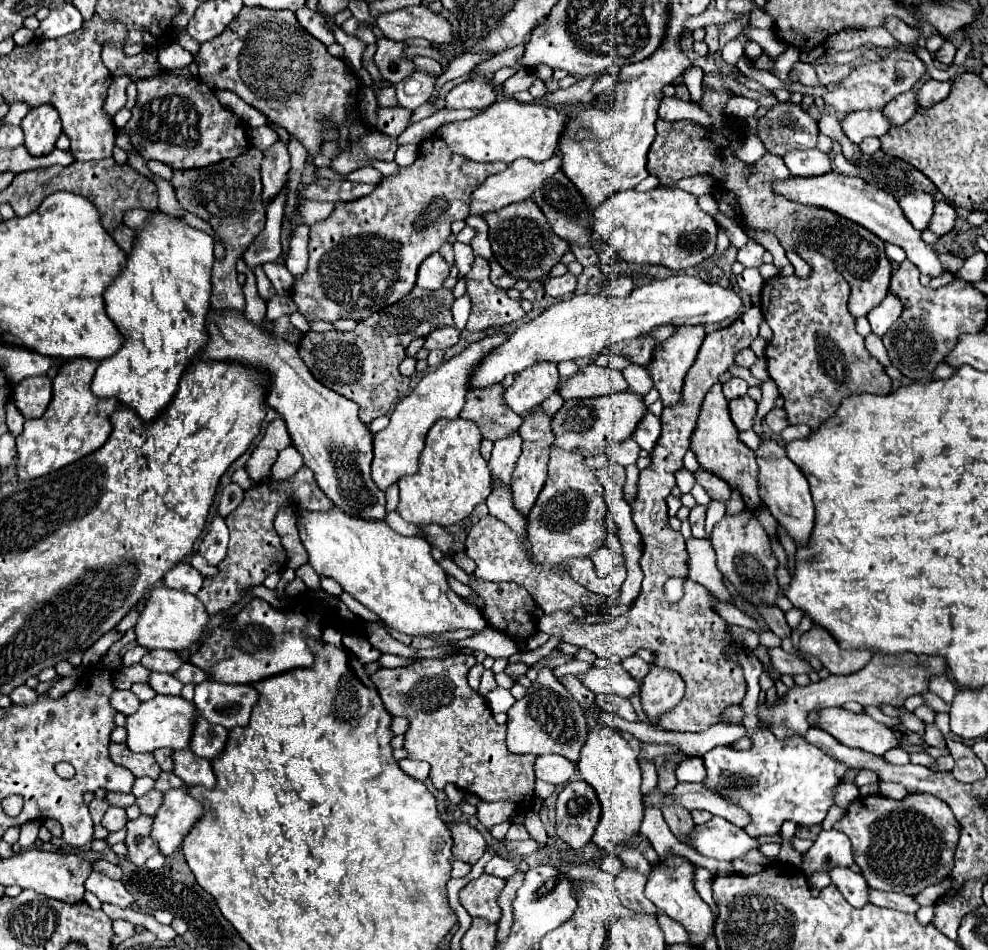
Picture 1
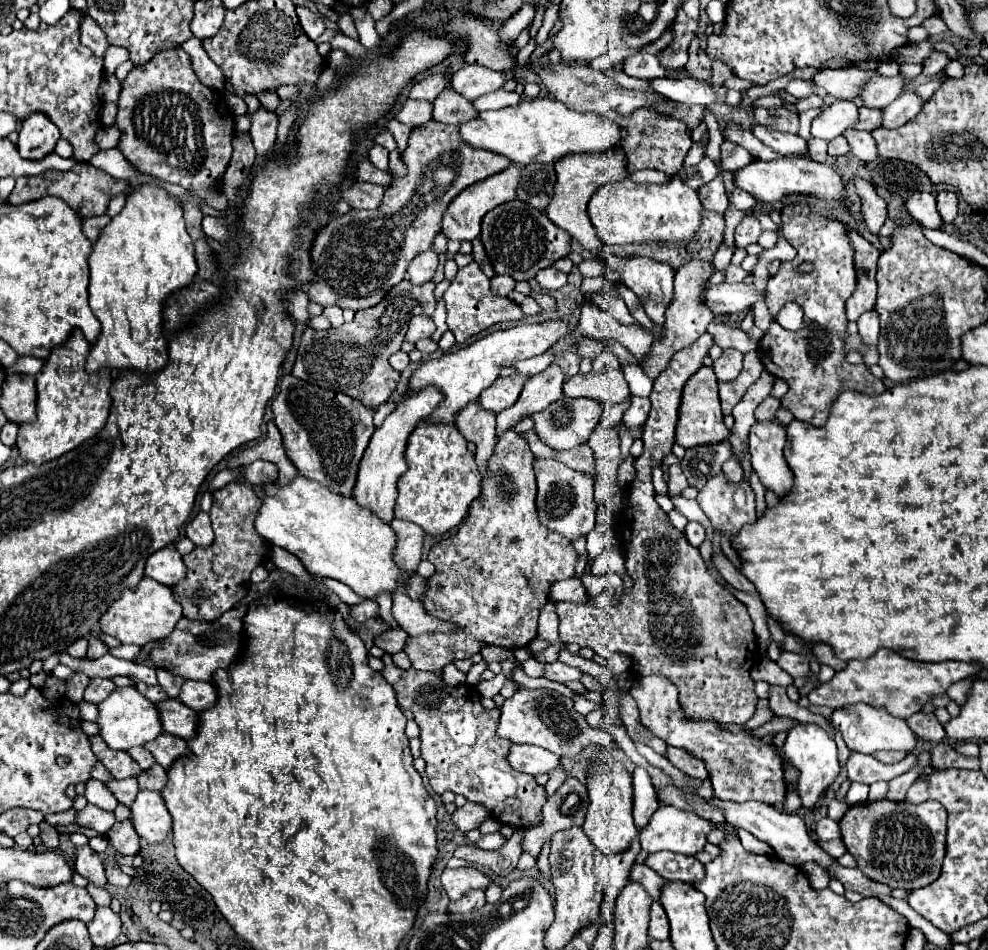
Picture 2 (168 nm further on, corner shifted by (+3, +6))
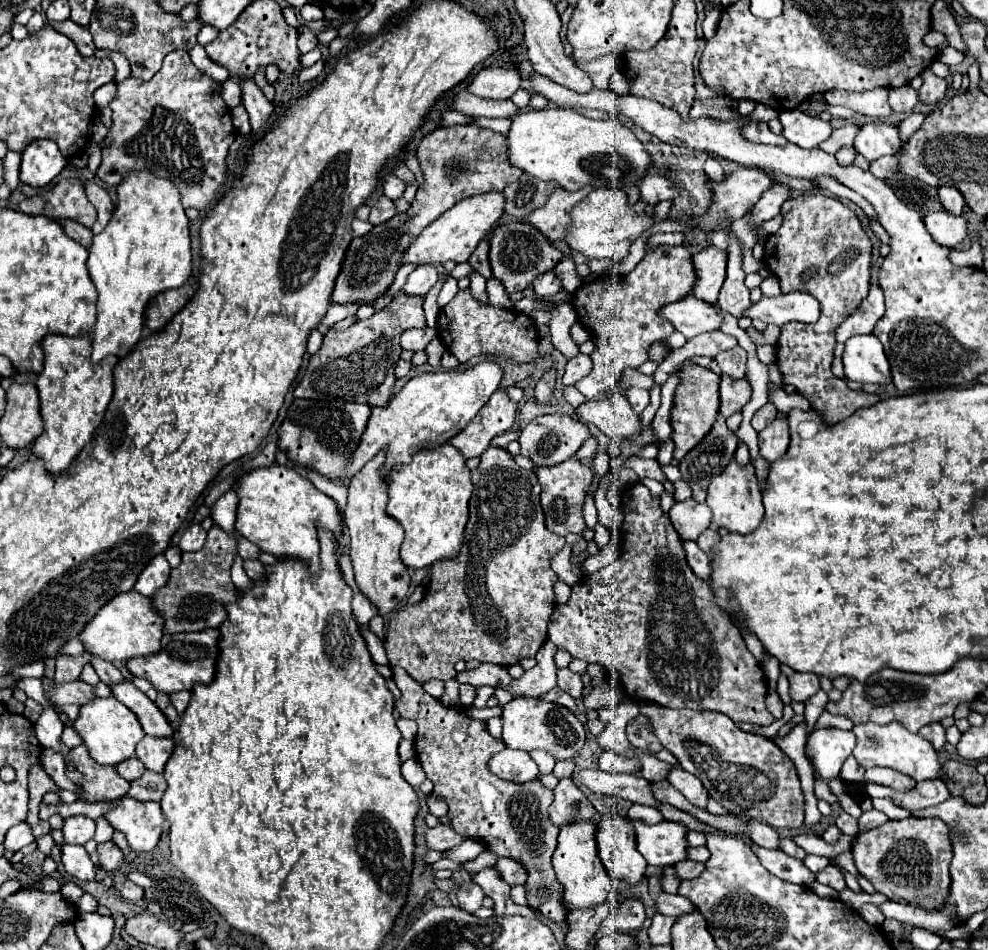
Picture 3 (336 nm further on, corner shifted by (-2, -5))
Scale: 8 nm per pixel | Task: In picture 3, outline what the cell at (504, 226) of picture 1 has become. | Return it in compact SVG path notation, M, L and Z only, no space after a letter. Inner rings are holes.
M508 221L498 225L492 231L490 237L490 267L496 279L500 279L506 287L508 293L514 291L524 291L526 287L530 287L534 283L534 279L542 273L548 273L556 267L556 263L564 257L564 253L560 249L556 249L546 235L542 235L536 227L524 223L524 221Z

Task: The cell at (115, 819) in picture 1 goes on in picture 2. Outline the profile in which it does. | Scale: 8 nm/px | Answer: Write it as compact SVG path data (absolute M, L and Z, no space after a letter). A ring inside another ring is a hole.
M87 804L83 810L77 812L75 824L81 828L91 828L95 832L105 834L115 824L115 816L113 816L113 812L105 812L93 804Z

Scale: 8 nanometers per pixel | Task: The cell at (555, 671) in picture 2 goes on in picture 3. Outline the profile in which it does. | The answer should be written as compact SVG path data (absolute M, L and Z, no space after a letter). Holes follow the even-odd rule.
M546 641L542 645L542 649L536 655L536 667L524 671L524 675L520 679L516 679L510 687L510 693L514 697L538 697L542 693L548 693L556 687L556 663L554 663L554 655L556 655L556 645Z

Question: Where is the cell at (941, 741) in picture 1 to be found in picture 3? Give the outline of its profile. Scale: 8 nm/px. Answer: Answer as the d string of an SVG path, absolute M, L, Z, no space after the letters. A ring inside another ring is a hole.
M930 723L930 725L922 727L918 733L920 733L924 739L928 739L936 751L940 751L940 749L944 747L944 743L946 743L944 727L942 727L940 723Z

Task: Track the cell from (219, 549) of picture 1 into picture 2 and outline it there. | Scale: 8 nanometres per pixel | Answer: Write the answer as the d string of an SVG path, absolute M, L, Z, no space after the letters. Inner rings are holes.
M199 512L185 528L185 536L195 544L195 546L209 546L213 542L213 530L209 524L209 514Z

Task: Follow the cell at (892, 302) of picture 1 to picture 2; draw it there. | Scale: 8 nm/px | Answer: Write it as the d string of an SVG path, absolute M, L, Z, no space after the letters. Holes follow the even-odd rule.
M873 310L871 312L865 312L857 320L857 328L859 328L859 336L861 336L863 344L869 346L869 348L877 348L877 340L879 340L879 320L877 320L877 314Z

